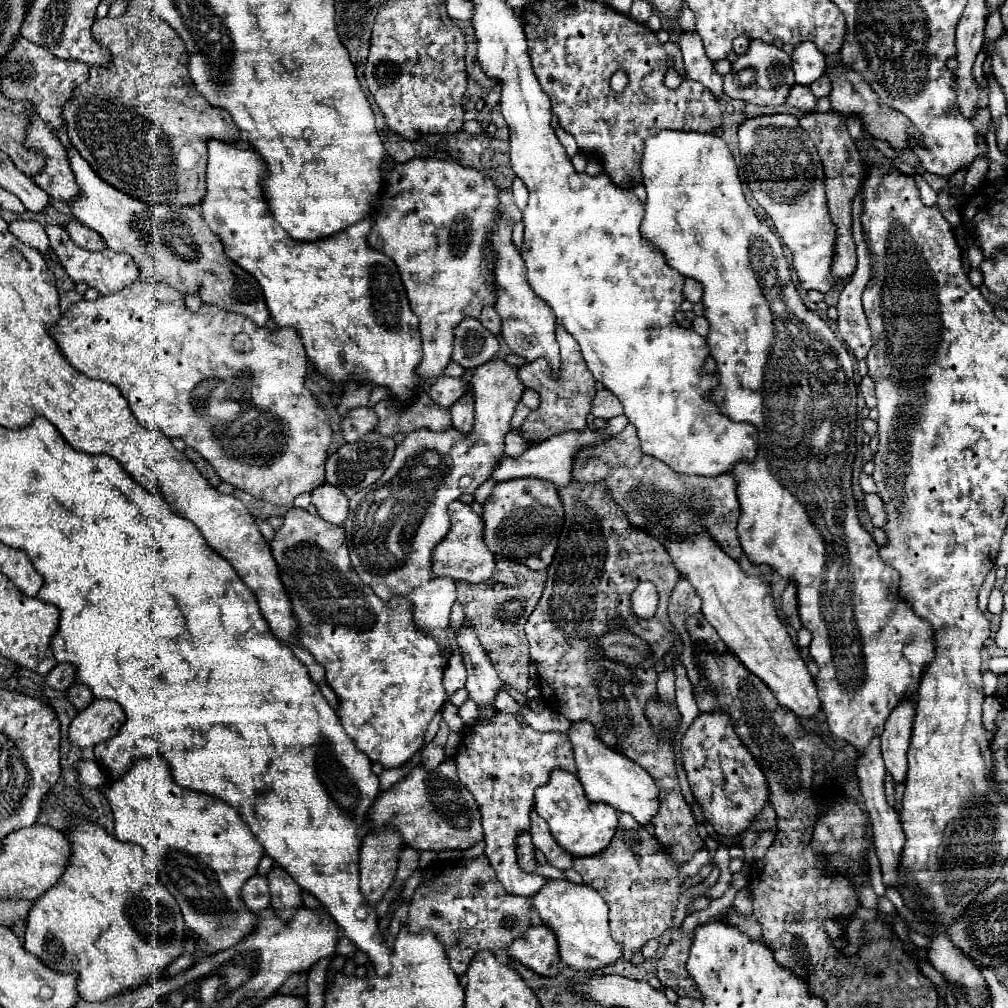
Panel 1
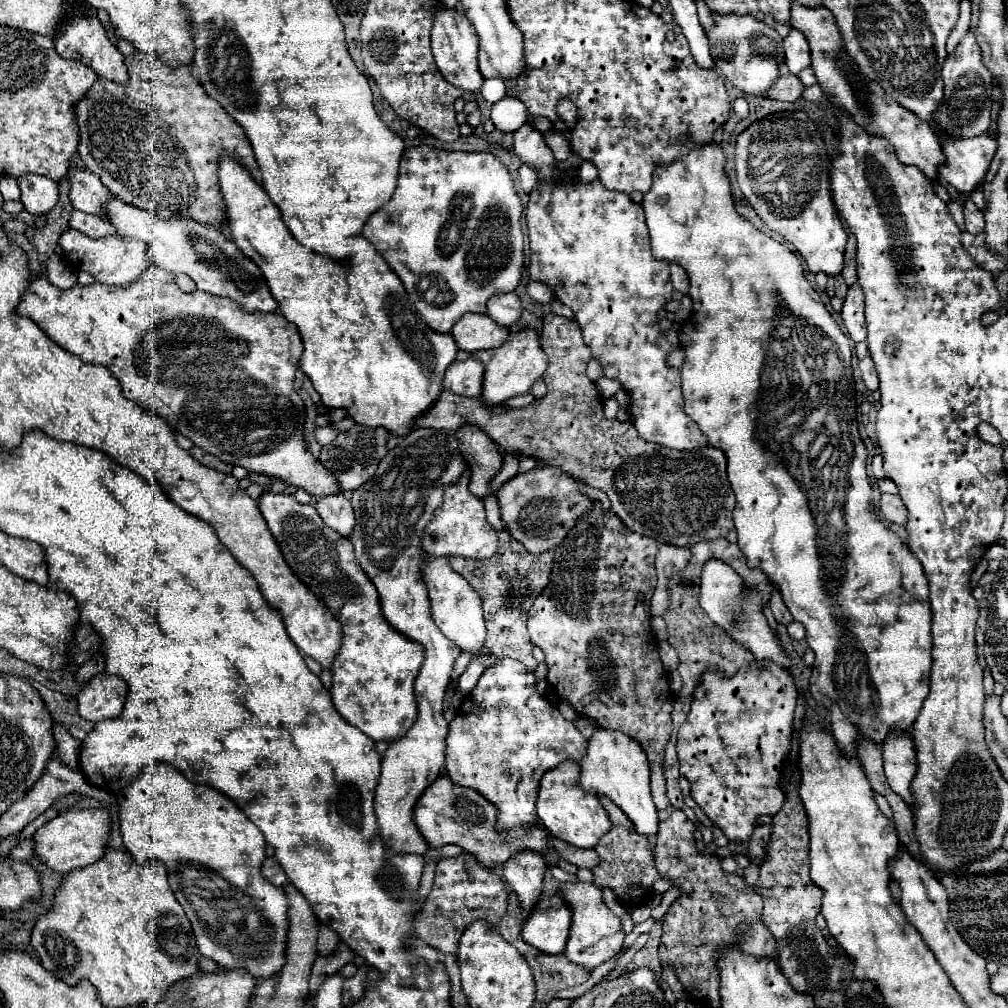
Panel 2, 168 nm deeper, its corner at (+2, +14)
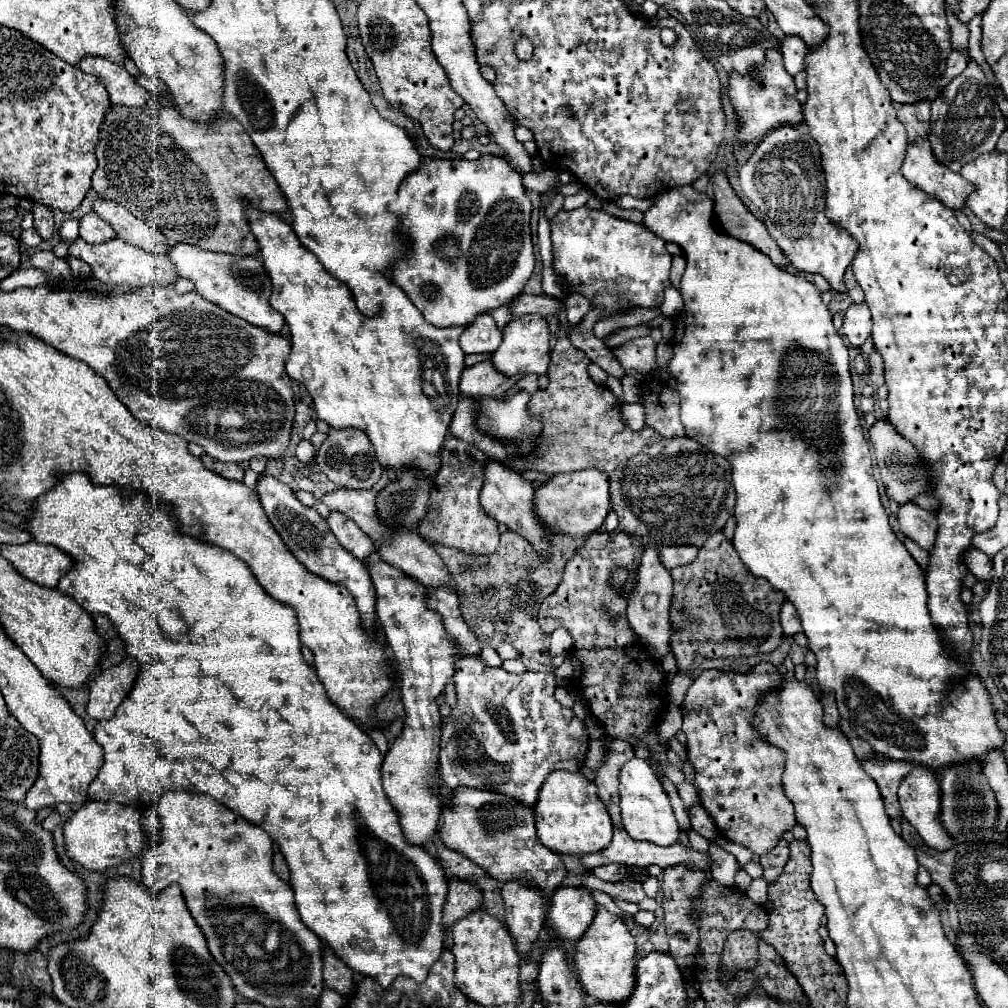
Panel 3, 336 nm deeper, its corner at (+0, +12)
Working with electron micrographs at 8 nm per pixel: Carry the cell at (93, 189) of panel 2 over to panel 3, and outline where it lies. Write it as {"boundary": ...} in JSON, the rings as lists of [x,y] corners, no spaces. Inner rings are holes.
{"boundary":[[[96,200],[94,202],[94,212],[104,218],[108,224],[114,226],[118,238],[128,240],[130,244],[144,248],[152,254],[158,256],[166,256],[170,250],[168,240],[164,238],[164,234],[148,224],[144,224],[142,220],[138,220],[136,216],[132,216],[132,212],[128,212],[124,206],[112,202],[112,200]]]}

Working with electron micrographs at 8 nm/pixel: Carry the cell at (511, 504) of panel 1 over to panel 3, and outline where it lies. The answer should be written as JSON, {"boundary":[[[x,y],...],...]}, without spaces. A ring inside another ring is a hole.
{"boundary":[[[580,470],[568,474],[556,474],[548,484],[536,490],[534,496],[538,518],[554,532],[568,536],[586,536],[602,528],[610,510],[608,476],[602,470]]]}

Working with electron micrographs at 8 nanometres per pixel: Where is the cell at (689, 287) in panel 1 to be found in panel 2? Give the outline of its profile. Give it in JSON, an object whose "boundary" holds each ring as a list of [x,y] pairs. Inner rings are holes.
{"boundary":[[[670,264],[670,270],[672,270],[672,284],[678,292],[686,294],[690,290],[690,282],[688,282],[688,274],[682,270],[682,266],[678,264]]]}

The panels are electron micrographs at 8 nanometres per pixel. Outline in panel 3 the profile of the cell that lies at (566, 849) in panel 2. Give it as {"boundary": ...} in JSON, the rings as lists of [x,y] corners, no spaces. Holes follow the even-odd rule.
{"boundary":[[[614,828],[614,840],[610,842],[608,848],[596,852],[596,854],[584,854],[582,856],[582,862],[586,864],[588,870],[594,870],[596,866],[602,866],[602,864],[610,864],[610,862],[618,862],[618,864],[626,864],[626,866],[640,866],[640,868],[646,868],[646,866],[660,866],[660,868],[666,868],[666,866],[672,866],[672,864],[684,864],[688,868],[694,868],[694,870],[708,870],[712,866],[712,856],[710,852],[698,852],[694,848],[688,848],[684,844],[674,844],[674,846],[668,846],[668,848],[660,848],[660,846],[654,846],[650,842],[636,842],[632,840],[624,828]]]}

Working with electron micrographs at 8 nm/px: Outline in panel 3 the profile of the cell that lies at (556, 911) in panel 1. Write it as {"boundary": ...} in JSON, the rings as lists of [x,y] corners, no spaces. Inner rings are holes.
{"boundary":[[[600,906],[590,928],[576,944],[574,966],[586,994],[596,998],[598,1002],[622,1004],[624,1000],[628,1000],[630,992],[634,992],[636,956],[638,956],[636,942],[634,942],[634,936],[630,934],[630,928],[616,914],[610,914],[604,906]]]}

